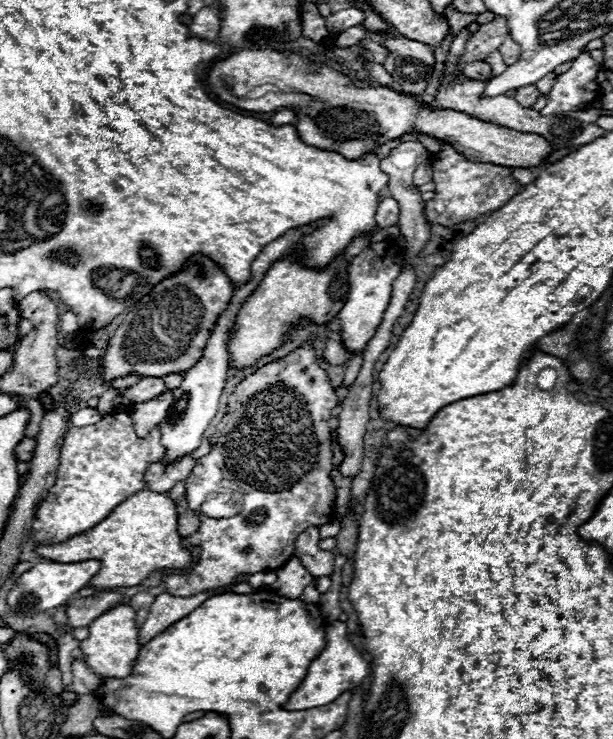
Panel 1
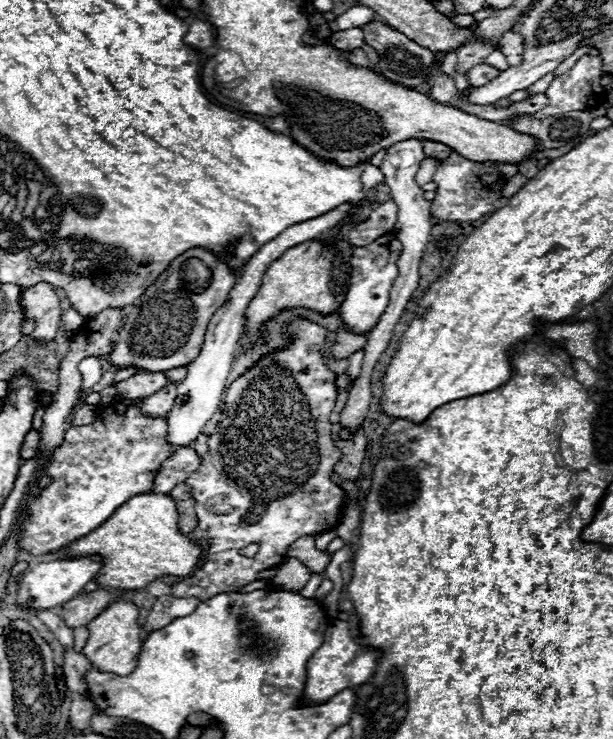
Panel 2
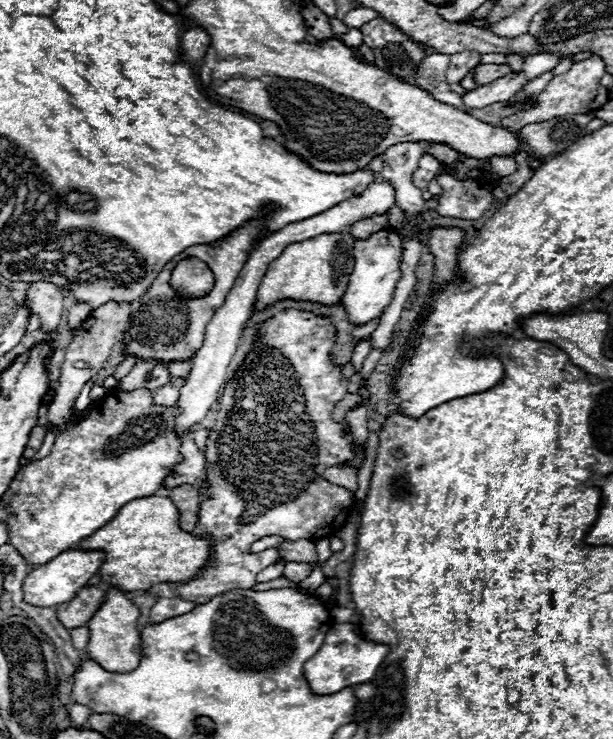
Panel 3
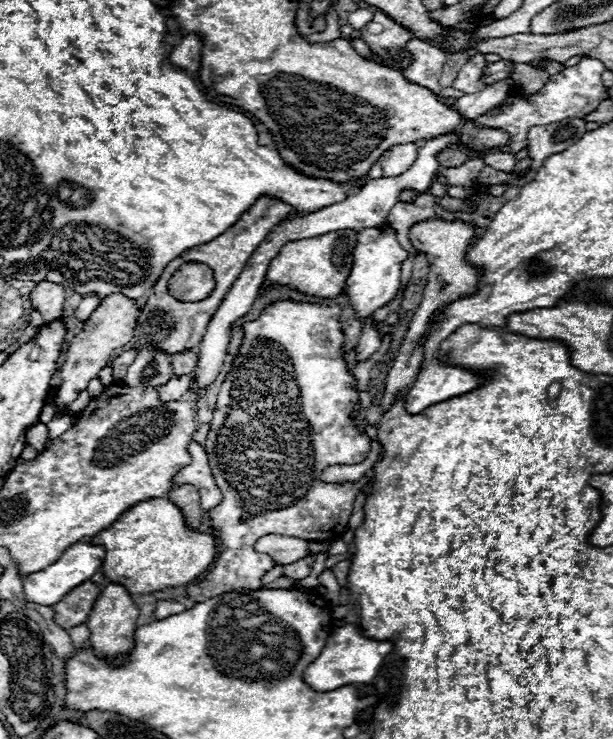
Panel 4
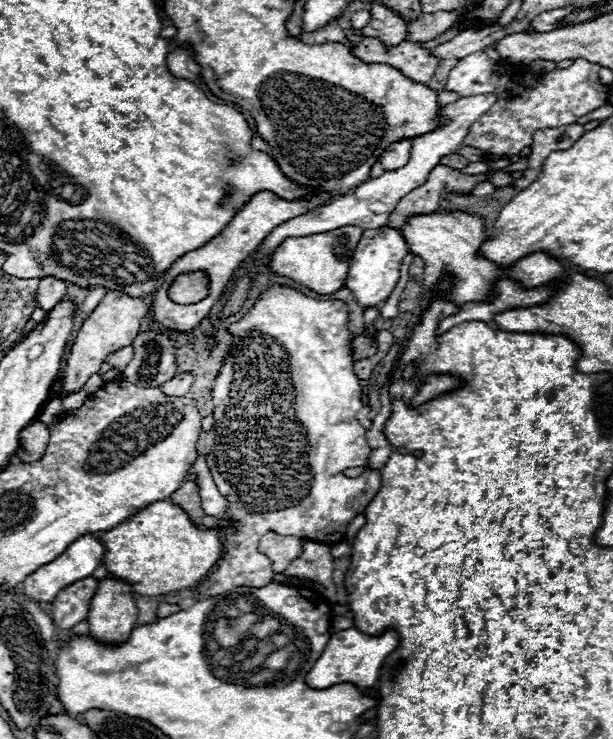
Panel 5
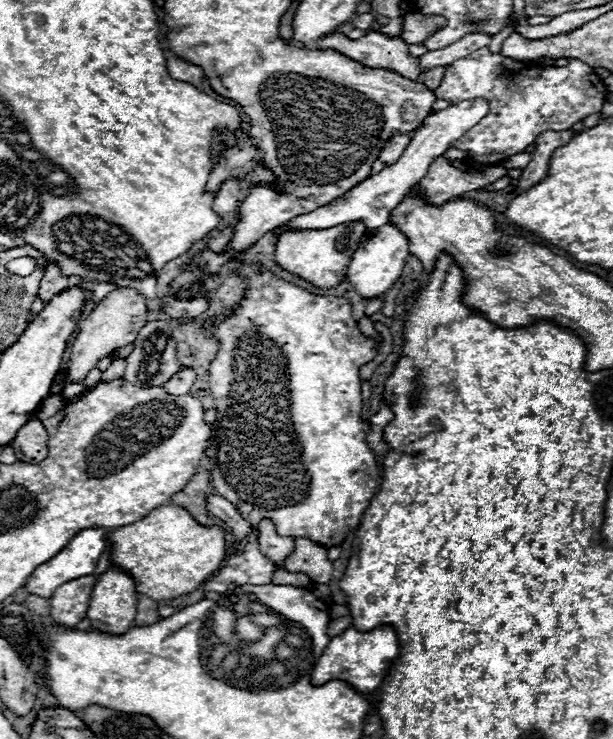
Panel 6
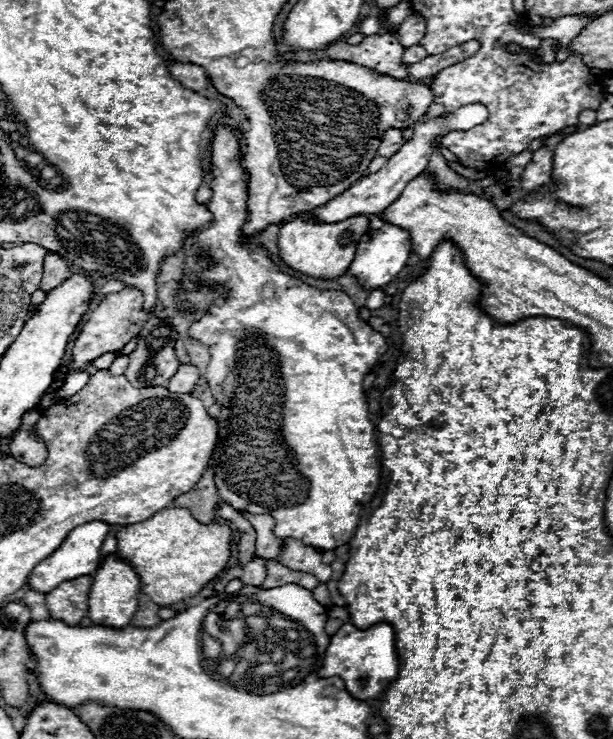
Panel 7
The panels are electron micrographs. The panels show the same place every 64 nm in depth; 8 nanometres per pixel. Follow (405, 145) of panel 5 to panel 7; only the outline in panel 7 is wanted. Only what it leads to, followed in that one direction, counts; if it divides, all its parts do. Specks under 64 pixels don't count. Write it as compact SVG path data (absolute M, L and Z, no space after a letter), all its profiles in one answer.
M388 128L380 140L380 156L394 156L402 148L402 132L398 128Z

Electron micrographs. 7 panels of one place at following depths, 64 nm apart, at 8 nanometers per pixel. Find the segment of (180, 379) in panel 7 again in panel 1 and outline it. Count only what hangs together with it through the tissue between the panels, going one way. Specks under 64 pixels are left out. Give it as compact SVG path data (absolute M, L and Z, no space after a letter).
M166 390L164 394L152 398L152 402L142 402L142 404L134 404L132 408L132 420L136 426L136 432L140 436L148 434L150 428L154 428L156 424L160 424L160 420L168 414L170 406L172 406L172 390Z

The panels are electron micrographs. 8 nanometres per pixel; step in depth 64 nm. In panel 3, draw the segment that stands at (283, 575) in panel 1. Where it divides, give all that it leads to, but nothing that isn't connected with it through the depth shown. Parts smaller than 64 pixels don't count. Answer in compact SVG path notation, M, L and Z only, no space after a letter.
M286 562L286 568L284 568L284 576L296 584L308 578L310 572L312 572L312 566L308 562Z

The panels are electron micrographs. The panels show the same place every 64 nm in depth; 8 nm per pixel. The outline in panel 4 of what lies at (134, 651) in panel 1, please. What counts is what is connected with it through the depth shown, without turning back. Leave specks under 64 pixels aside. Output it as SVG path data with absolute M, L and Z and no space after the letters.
M104 584L102 592L96 598L92 612L86 620L86 626L90 628L90 646L102 658L120 658L120 656L128 654L130 648L134 646L136 618L138 618L138 608L136 608L130 592L120 584Z

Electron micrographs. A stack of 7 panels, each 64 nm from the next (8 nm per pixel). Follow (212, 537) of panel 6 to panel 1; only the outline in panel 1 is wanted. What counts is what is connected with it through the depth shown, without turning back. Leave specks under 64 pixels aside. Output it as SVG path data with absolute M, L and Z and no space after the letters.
M140 490L126 498L104 522L94 526L90 532L78 534L68 542L54 546L34 548L38 556L54 562L82 562L96 558L102 562L100 572L86 587L128 588L138 586L158 570L186 570L192 564L192 552L182 546L182 536L176 530L178 512L174 502L166 494L152 490Z

